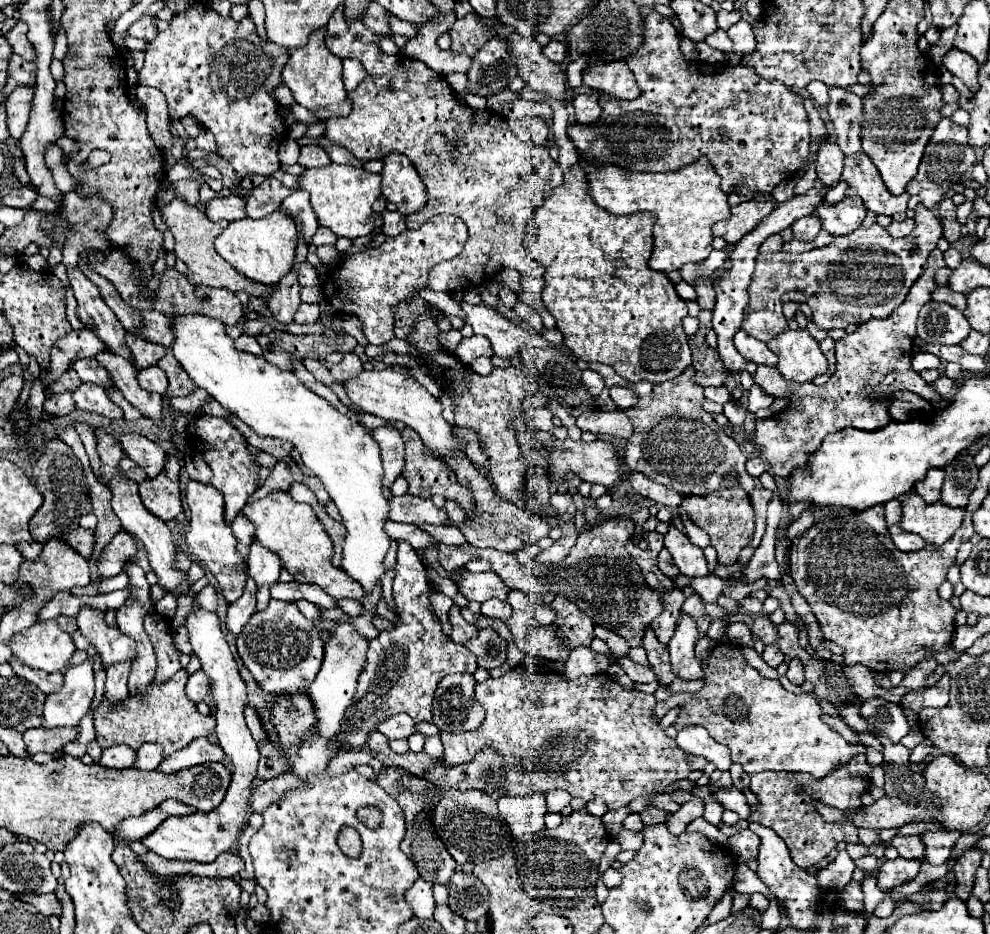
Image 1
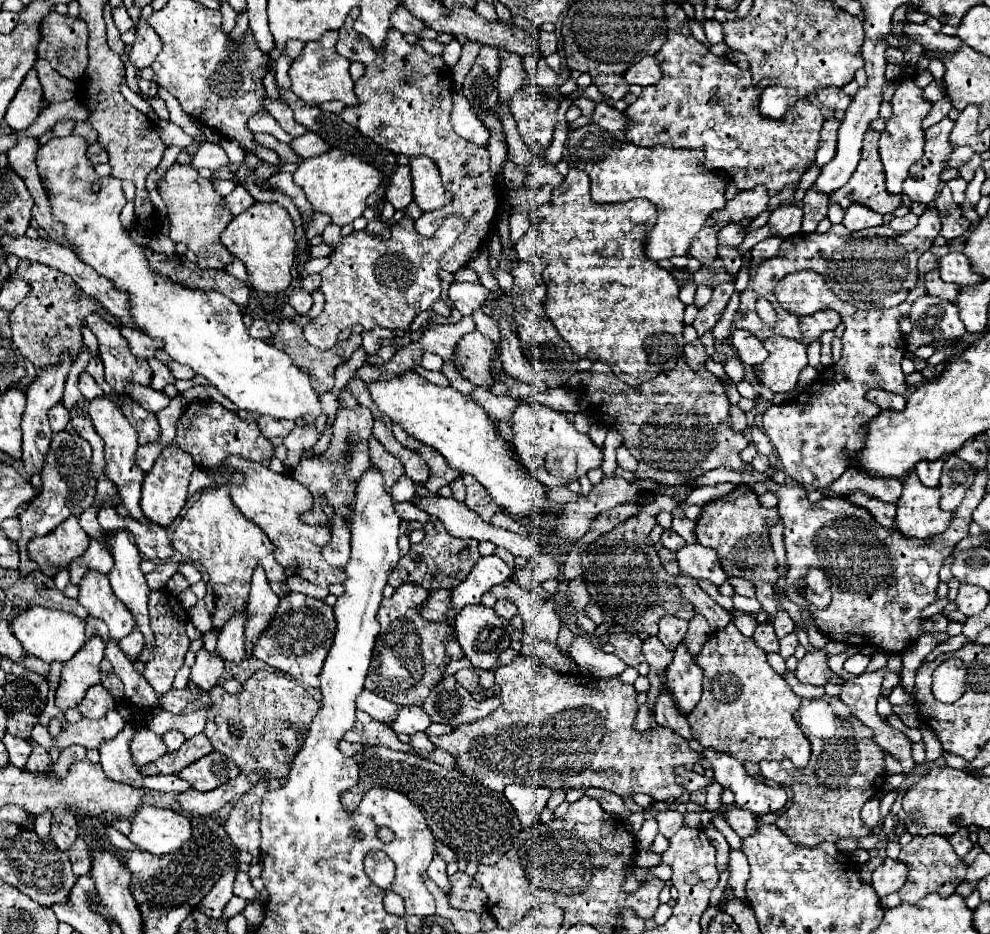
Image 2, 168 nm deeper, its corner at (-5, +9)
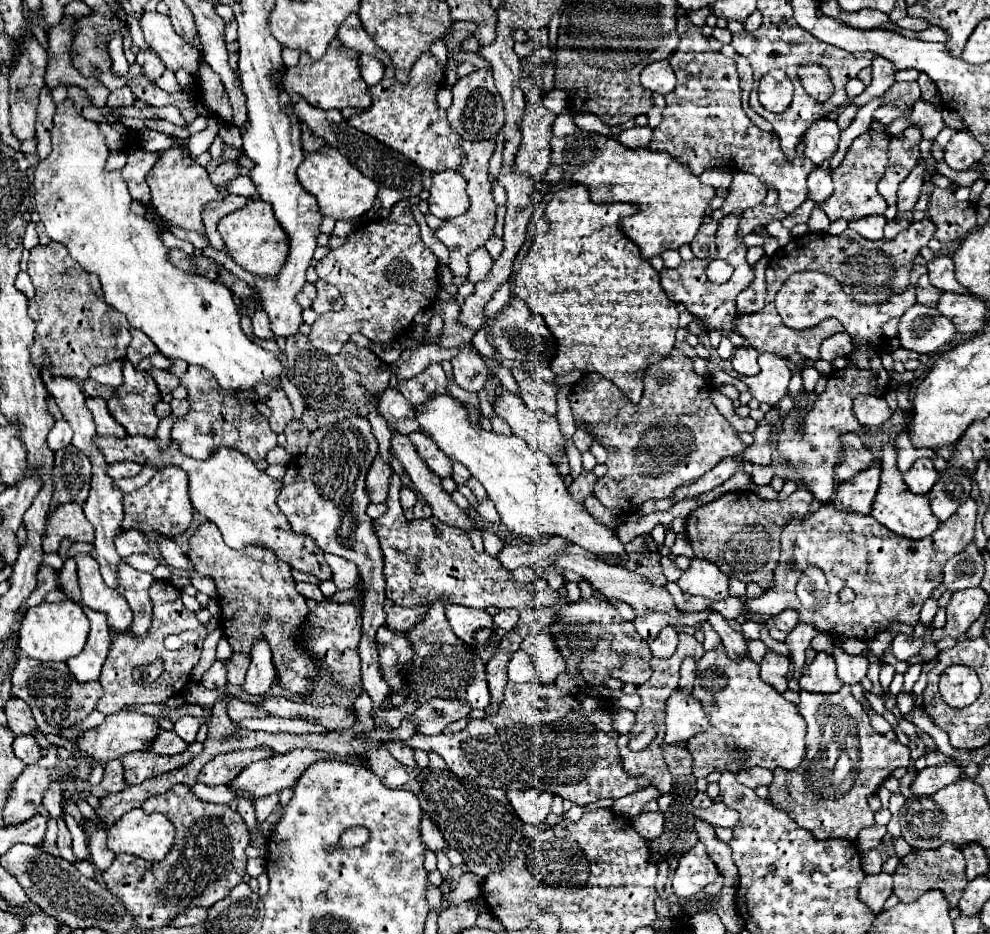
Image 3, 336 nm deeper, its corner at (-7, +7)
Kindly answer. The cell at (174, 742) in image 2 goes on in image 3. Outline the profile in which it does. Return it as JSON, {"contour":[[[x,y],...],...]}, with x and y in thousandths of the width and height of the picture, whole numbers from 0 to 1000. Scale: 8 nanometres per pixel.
{"contour":[[[184,768],[180,774],[176,774],[176,785],[192,798],[192,796],[196,796],[200,778],[202,778],[202,772],[198,768]]]}

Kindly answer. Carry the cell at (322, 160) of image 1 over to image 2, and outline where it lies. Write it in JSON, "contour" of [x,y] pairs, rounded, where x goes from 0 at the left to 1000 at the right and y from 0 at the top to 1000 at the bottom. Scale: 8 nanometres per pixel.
{"contour":[[[315,140],[313,142],[307,142],[303,147],[297,147],[295,153],[293,153],[295,162],[303,168],[319,168],[323,164],[329,164],[333,157],[327,153],[327,149],[323,145],[317,145]]]}

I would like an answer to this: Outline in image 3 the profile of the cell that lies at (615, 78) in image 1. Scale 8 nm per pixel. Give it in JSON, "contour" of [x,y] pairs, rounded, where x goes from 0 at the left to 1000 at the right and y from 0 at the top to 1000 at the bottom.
{"contour":[[[661,65],[648,74],[646,89],[657,97],[673,102],[683,93],[683,80],[675,65]]]}

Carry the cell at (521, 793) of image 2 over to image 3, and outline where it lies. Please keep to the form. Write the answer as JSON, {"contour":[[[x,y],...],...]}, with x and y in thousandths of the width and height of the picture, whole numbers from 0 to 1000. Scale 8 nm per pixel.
{"contour":[[[531,845],[531,847],[513,847],[513,855],[529,881],[545,883],[558,864],[558,849]]]}

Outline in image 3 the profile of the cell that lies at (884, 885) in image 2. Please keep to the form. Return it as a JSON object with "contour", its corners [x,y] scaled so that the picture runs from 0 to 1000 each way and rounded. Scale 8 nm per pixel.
{"contour":[[[889,935],[887,937],[875,937],[875,941],[867,948],[867,958],[869,963],[883,975],[889,978],[893,965],[901,958],[901,950],[893,950]]]}

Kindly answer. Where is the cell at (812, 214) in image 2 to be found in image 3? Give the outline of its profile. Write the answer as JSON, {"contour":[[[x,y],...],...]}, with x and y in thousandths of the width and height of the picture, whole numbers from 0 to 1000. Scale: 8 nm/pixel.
{"contour":[[[824,181],[816,190],[816,215],[820,215],[824,222],[832,219],[832,215],[840,209],[840,190],[838,183]]]}

